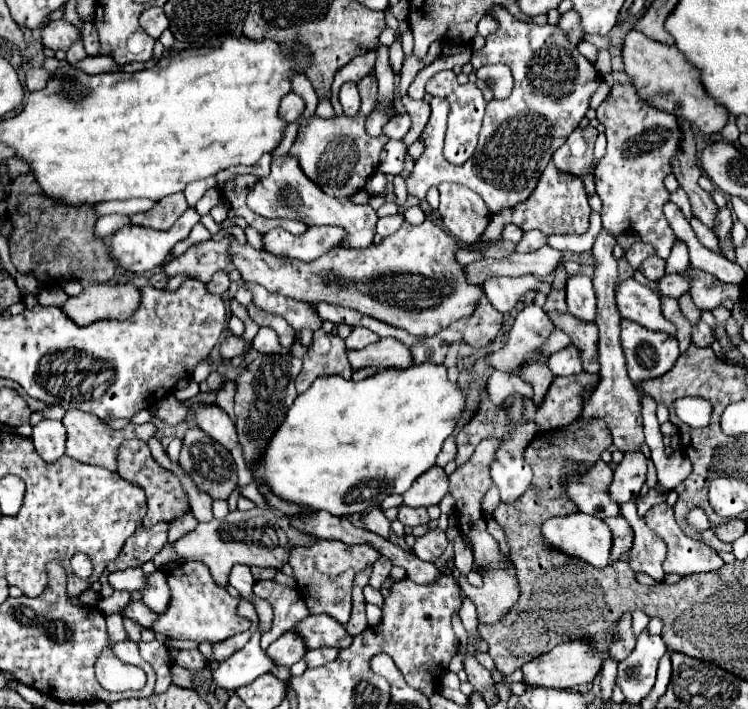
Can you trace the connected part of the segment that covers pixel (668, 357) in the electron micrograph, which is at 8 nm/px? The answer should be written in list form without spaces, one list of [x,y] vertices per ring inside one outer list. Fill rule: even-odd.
[[[622,319],[620,327],[620,341],[626,355],[626,367],[634,383],[660,377],[674,367],[680,355],[678,339],[674,335],[646,329],[628,319]]]

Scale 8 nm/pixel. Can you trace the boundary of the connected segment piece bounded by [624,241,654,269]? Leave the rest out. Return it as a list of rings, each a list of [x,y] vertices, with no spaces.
[[[636,241],[630,249],[624,251],[624,259],[626,259],[634,269],[638,269],[640,263],[642,263],[646,257],[650,257],[650,255],[654,255],[654,249],[652,249],[648,243],[642,243],[642,241]]]

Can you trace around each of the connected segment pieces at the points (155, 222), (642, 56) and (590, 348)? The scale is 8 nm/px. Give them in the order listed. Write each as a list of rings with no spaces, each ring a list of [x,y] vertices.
[[[174,193],[166,199],[160,199],[150,211],[144,213],[134,213],[130,215],[130,221],[134,225],[144,225],[144,227],[154,227],[154,229],[170,229],[174,221],[186,211],[188,203],[184,193]]]
[[[628,31],[622,47],[624,73],[632,79],[638,97],[642,103],[650,103],[650,107],[658,111],[672,113],[690,121],[702,133],[720,133],[720,129],[728,121],[728,111],[714,103],[714,99],[706,97],[706,91],[698,79],[698,71],[686,63],[684,55],[674,45],[662,45],[658,41],[648,39],[640,31]]]
[[[548,311],[548,317],[552,319],[554,327],[568,333],[572,337],[572,345],[576,345],[582,351],[584,369],[588,373],[598,373],[598,353],[596,353],[598,329],[596,329],[596,323],[576,319],[574,315],[560,313],[560,311]]]

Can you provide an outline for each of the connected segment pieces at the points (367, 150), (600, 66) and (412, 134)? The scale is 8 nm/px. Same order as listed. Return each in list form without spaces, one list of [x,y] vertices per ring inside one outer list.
[[[374,75],[362,77],[358,83],[362,107],[354,117],[334,115],[330,119],[312,115],[300,125],[298,141],[292,145],[290,155],[298,157],[302,171],[328,195],[332,197],[348,197],[362,189],[362,183],[374,175],[378,169],[378,155],[386,145],[386,137],[370,137],[366,133],[368,115],[380,105],[378,101],[378,81]]]
[[[608,50],[599,51],[598,59],[594,64],[594,67],[601,76],[604,76],[611,71],[611,55]]]
[[[408,95],[402,97],[402,103],[404,103],[404,107],[406,107],[406,111],[408,111],[410,119],[412,119],[412,127],[410,127],[410,131],[406,133],[404,143],[406,143],[406,145],[412,145],[412,143],[420,137],[420,133],[424,131],[424,127],[426,127],[426,123],[428,123],[428,117],[430,117],[430,103],[410,99]]]

